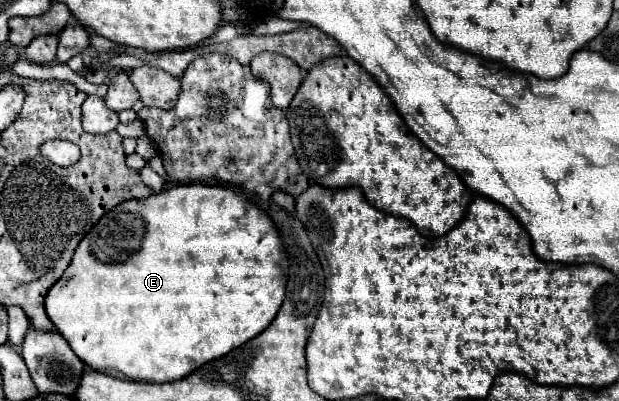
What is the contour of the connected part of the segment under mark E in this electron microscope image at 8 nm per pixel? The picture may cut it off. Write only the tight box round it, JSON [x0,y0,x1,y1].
[45,184,288,382]

